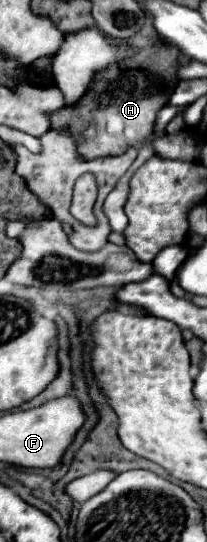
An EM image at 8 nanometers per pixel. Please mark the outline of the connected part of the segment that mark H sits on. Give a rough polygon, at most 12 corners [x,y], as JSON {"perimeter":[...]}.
{"perimeter":[[151,18],[131,58],[51,112],[83,160],[139,146],[177,84]]}

